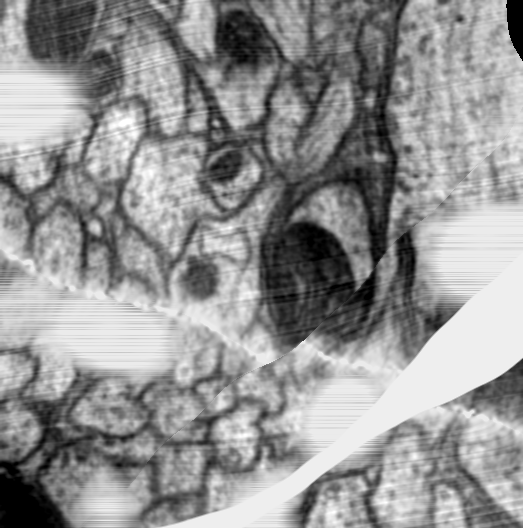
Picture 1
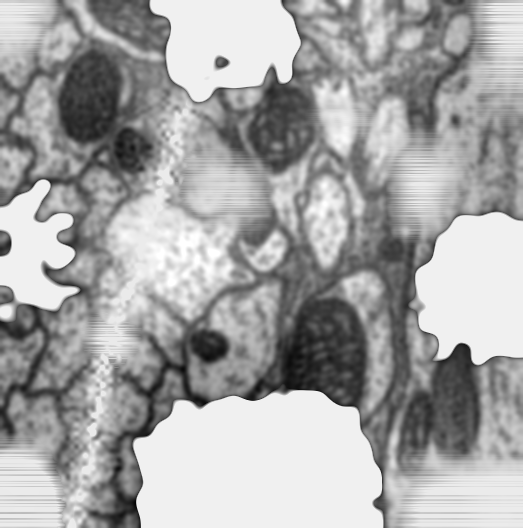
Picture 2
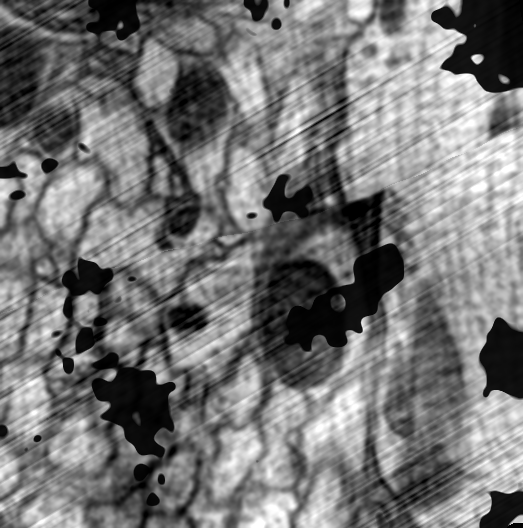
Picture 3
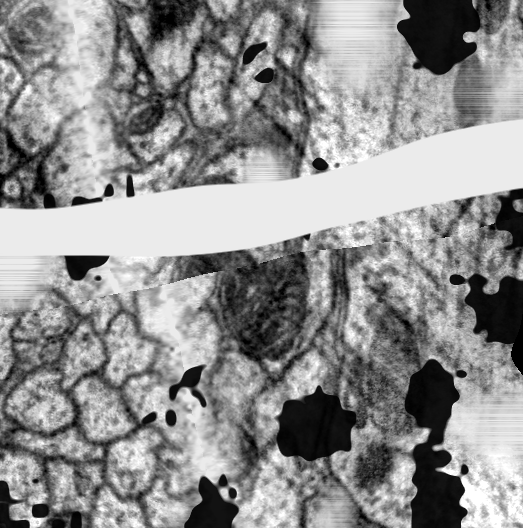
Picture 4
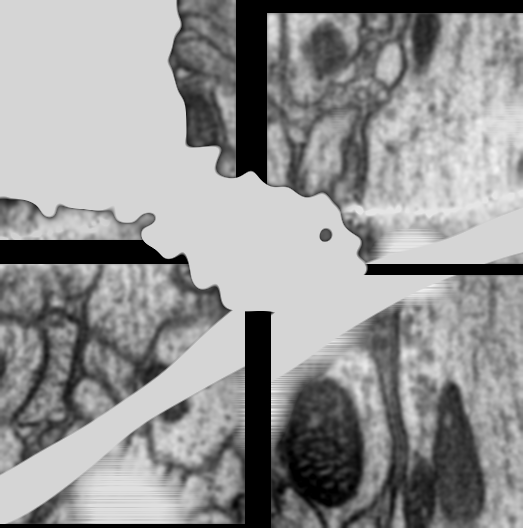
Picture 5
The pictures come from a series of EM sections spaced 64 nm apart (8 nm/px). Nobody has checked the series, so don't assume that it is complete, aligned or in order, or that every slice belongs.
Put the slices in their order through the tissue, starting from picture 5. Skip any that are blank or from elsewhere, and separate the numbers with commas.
5, 2, 3, 4, 1

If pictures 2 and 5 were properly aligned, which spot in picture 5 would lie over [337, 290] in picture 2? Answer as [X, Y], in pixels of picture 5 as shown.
[329, 367]

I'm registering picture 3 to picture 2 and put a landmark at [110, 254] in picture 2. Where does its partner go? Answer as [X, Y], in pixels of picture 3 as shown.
[42, 238]

